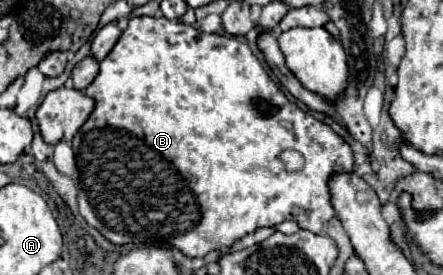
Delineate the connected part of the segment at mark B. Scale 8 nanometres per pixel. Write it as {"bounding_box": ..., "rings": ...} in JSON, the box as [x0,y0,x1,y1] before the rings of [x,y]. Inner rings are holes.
{"bounding_box":[73,17,353,257],"rings":[[[133,17],[129,21],[129,27],[121,33],[119,41],[111,49],[111,53],[101,61],[99,75],[95,81],[85,89],[85,93],[95,101],[95,109],[89,115],[89,119],[83,123],[83,127],[73,137],[73,151],[79,167],[79,211],[85,217],[85,221],[95,227],[107,241],[113,245],[159,245],[169,243],[177,247],[187,257],[205,257],[209,251],[219,247],[231,247],[237,239],[241,239],[247,233],[253,233],[257,227],[271,227],[279,225],[281,221],[293,219],[299,223],[301,229],[309,229],[313,233],[319,233],[321,227],[335,217],[331,195],[329,195],[329,179],[337,173],[351,173],[353,171],[353,149],[351,145],[337,135],[327,123],[315,119],[313,115],[301,111],[297,105],[293,105],[283,91],[275,85],[275,81],[269,77],[265,67],[259,63],[259,59],[251,53],[247,43],[237,41],[235,37],[223,37],[223,35],[207,35],[201,29],[195,29],[181,21],[169,21],[165,17]],[[285,123],[291,127],[287,129]],[[295,149],[305,155],[305,167],[301,173],[289,173],[285,171],[283,163],[277,159],[281,151]]]}

